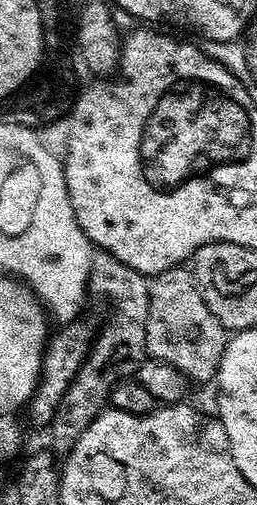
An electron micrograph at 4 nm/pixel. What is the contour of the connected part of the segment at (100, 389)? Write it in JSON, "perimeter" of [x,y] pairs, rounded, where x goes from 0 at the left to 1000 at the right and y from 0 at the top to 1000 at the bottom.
{"perimeter":[[[397,495],[374,497],[354,509],[354,533],[339,552],[339,576],[385,586],[416,586],[432,600],[432,636],[405,650],[381,651],[370,677],[339,715],[300,733],[268,772],[237,788],[191,842],[198,855],[195,893],[257,899],[284,891],[300,867],[331,859],[331,851],[420,806],[432,774],[471,752],[521,747],[560,713],[576,711],[572,679],[564,677],[564,646],[580,630],[580,568],[576,549],[556,541],[486,527],[440,503]]]}

